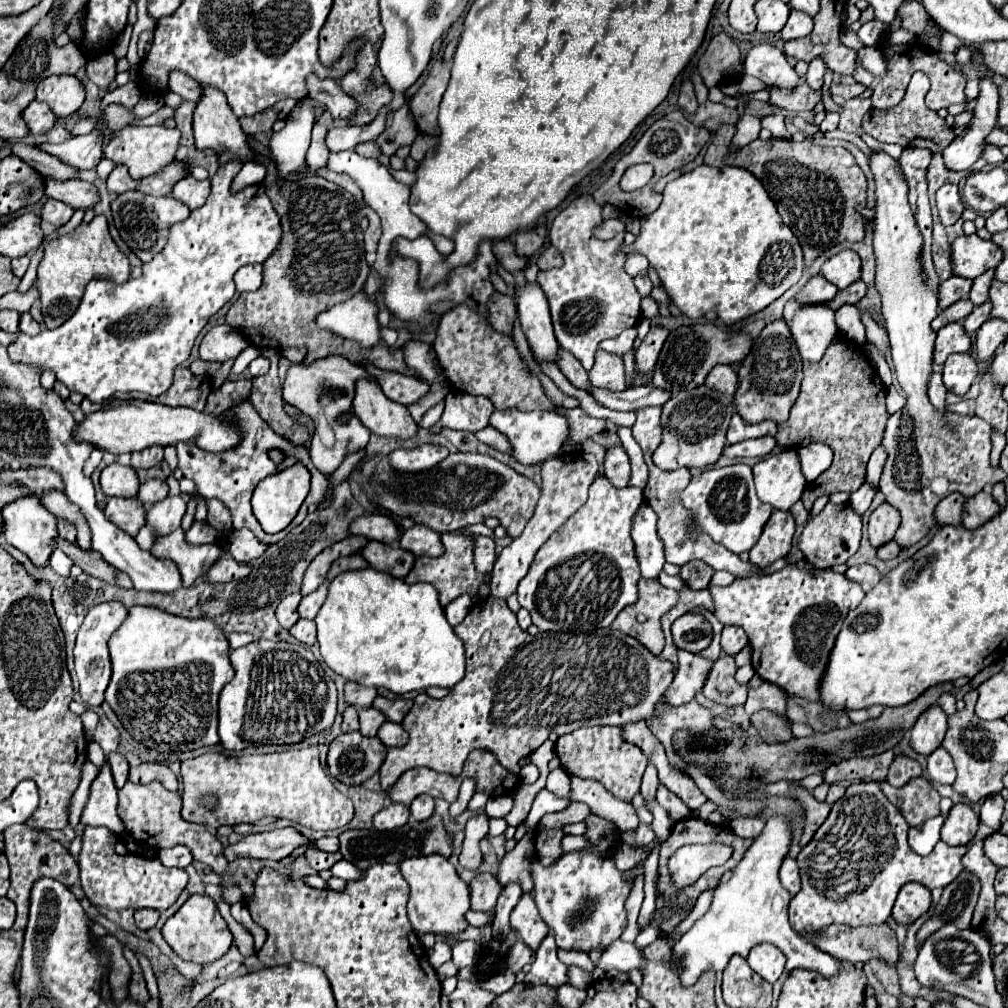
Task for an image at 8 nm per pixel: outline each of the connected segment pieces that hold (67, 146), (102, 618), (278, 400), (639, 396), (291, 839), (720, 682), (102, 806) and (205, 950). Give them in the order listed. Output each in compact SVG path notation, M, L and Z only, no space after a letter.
M90 132L86 136L74 136L64 144L40 144L42 150L64 158L74 168L96 168L102 158L102 136Z
M104 602L104 604L94 606L86 614L86 618L78 630L76 648L74 648L74 662L76 662L78 680L80 680L80 696L82 696L84 704L88 704L90 708L100 706L104 702L104 692L106 692L106 686L108 686L110 674L112 674L108 640L124 624L126 618L128 618L128 608L122 602Z
M264 348L261 353L270 361L270 370L264 376L252 378L252 390L248 396L248 402L256 408L256 412L276 430L280 436L292 440L294 444L304 444L308 438L308 432L304 426L296 424L286 412L284 412L284 400L282 400L282 384L278 380L278 362L280 353L278 350Z
M646 384L646 386L630 386L622 392L592 388L592 396L610 410L638 410L646 406L664 406L672 394L652 384Z
M276 828L266 830L262 834L248 834L234 846L224 848L226 860L234 860L238 856L250 856L250 858L268 858L268 860L282 860L290 856L300 846L314 846L312 840L308 840L304 834L300 834L296 828Z
M734 656L718 658L710 670L710 676L704 684L702 694L708 700L728 704L728 706L744 704L748 688L746 688L746 684L736 682L736 678L734 678L736 670L738 670L738 666L734 662Z
M104 764L96 780L92 782L90 798L82 812L80 822L84 822L86 826L108 826L112 832L126 836L128 832L116 812L116 806L118 806L118 788L114 784L110 766Z
M206 894L190 896L182 904L182 908L172 918L166 920L162 934L180 958L192 960L196 964L208 964L208 962L224 956L232 944L232 932L228 930L226 920L220 916L216 902Z

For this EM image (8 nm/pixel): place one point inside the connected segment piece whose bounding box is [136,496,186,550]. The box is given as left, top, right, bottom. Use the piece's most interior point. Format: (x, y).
(164, 517)

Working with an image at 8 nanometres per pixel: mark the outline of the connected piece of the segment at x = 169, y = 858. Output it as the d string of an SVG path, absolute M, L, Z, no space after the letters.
M176 846L176 848L164 848L158 852L158 858L164 860L166 866L176 866L176 868L186 868L188 864L192 864L192 854L186 846Z

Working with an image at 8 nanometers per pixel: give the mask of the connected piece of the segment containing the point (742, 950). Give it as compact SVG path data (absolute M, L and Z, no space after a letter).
M782 816L770 818L762 834L754 840L754 844L748 848L748 852L736 866L734 876L726 884L716 888L710 910L674 944L670 964L672 968L678 968L680 984L684 988L694 986L698 978L708 970L722 972L730 956L734 954L746 958L752 946L756 946L758 942L770 942L778 946L788 958L786 970L806 968L822 974L824 978L832 978L842 972L840 960L832 958L826 952L820 952L816 946L800 938L790 928L788 902L792 896L778 880L778 868L788 854L790 838L792 834L786 820Z

